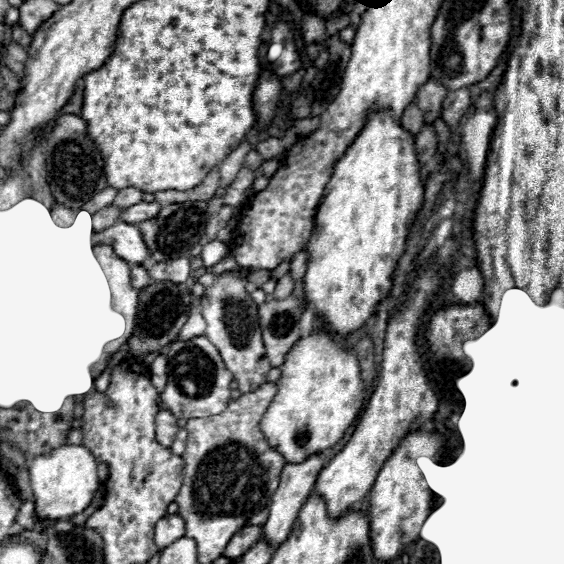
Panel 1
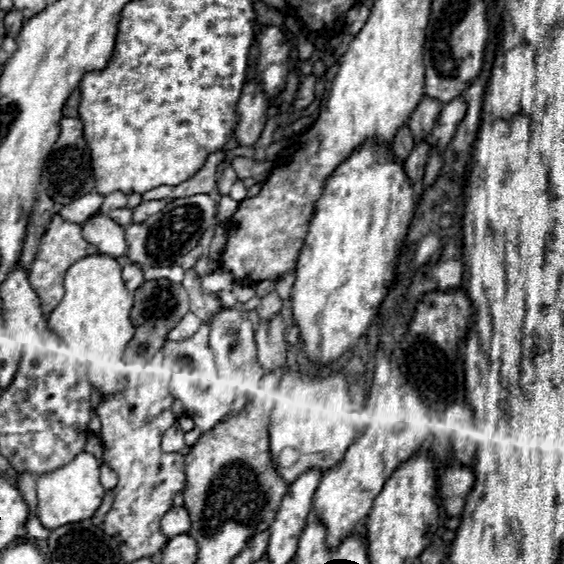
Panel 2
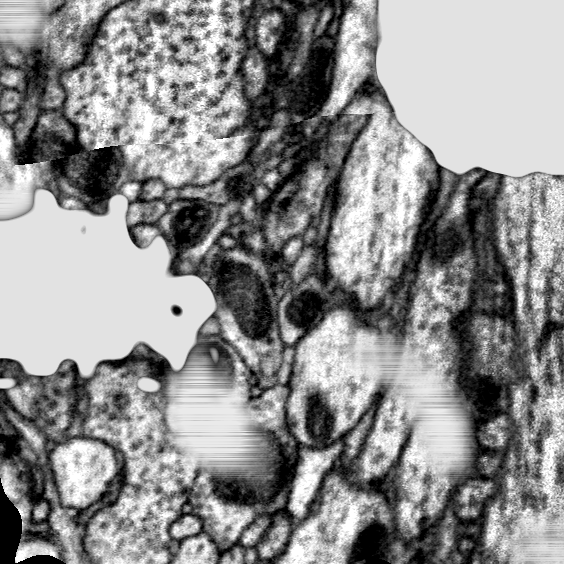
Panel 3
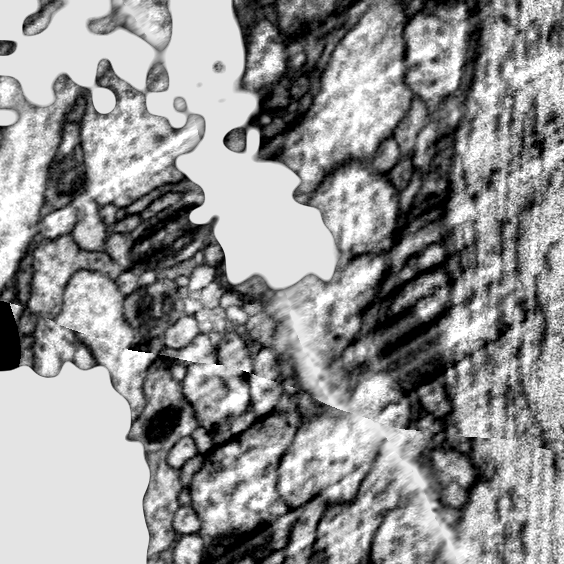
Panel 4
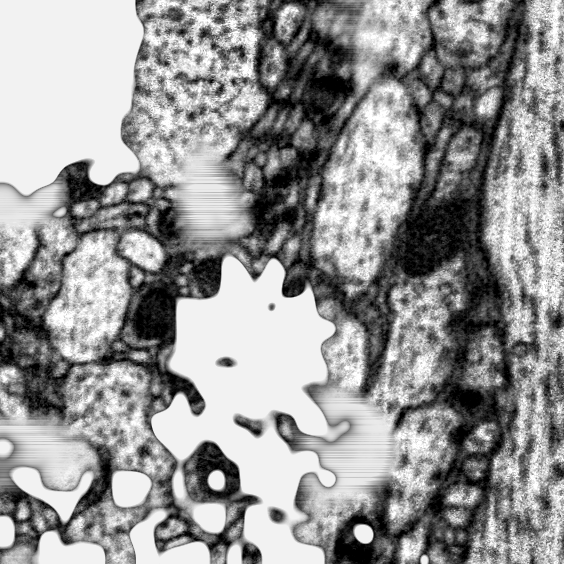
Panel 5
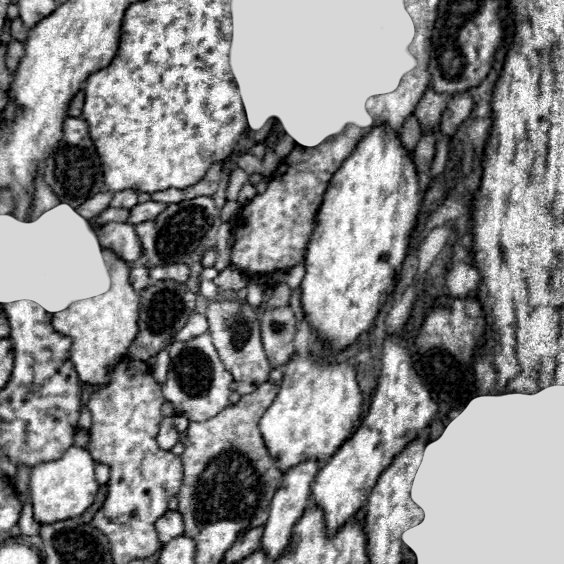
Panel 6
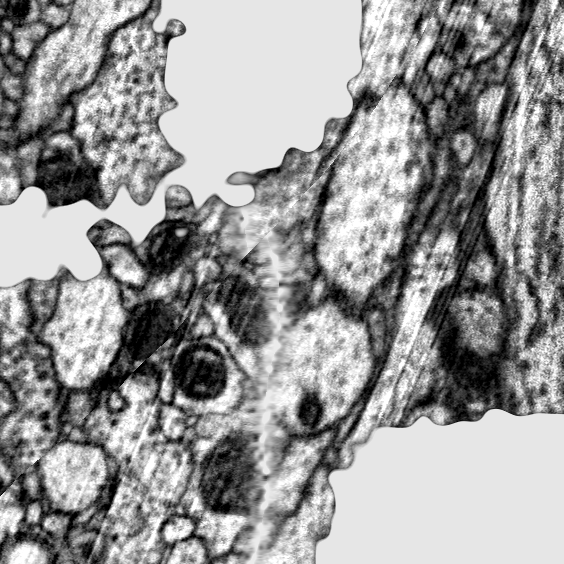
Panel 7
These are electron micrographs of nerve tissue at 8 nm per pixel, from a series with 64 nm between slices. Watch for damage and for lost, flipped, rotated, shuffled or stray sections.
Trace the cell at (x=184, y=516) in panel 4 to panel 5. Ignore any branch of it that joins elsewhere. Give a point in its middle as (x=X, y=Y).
(x=172, y=527)

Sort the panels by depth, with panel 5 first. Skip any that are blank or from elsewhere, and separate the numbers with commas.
5, 3, 7, 1, 6, 2, 4

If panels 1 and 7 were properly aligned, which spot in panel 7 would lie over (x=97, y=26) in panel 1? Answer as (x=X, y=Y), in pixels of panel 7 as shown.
(x=88, y=46)

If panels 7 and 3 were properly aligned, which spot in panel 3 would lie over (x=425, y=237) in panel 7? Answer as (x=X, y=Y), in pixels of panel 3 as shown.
(x=432, y=255)

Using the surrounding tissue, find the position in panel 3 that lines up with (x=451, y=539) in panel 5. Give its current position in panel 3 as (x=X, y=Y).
(x=467, y=537)

